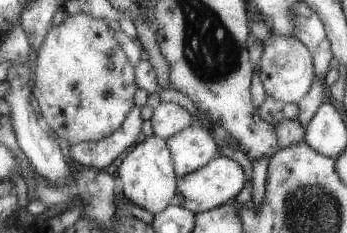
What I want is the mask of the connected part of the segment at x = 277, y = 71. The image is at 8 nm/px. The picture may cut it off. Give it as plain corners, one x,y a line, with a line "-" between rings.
275,34
265,42
260,78
266,94
286,103
300,103
310,91
315,78
315,61
306,44
293,36

